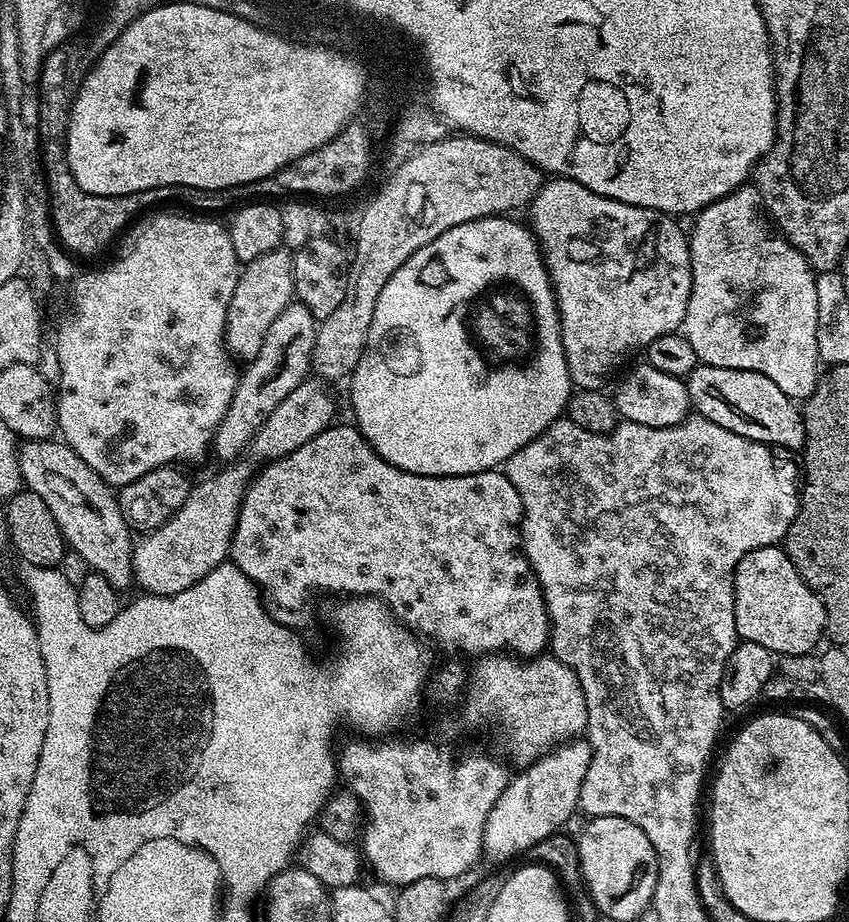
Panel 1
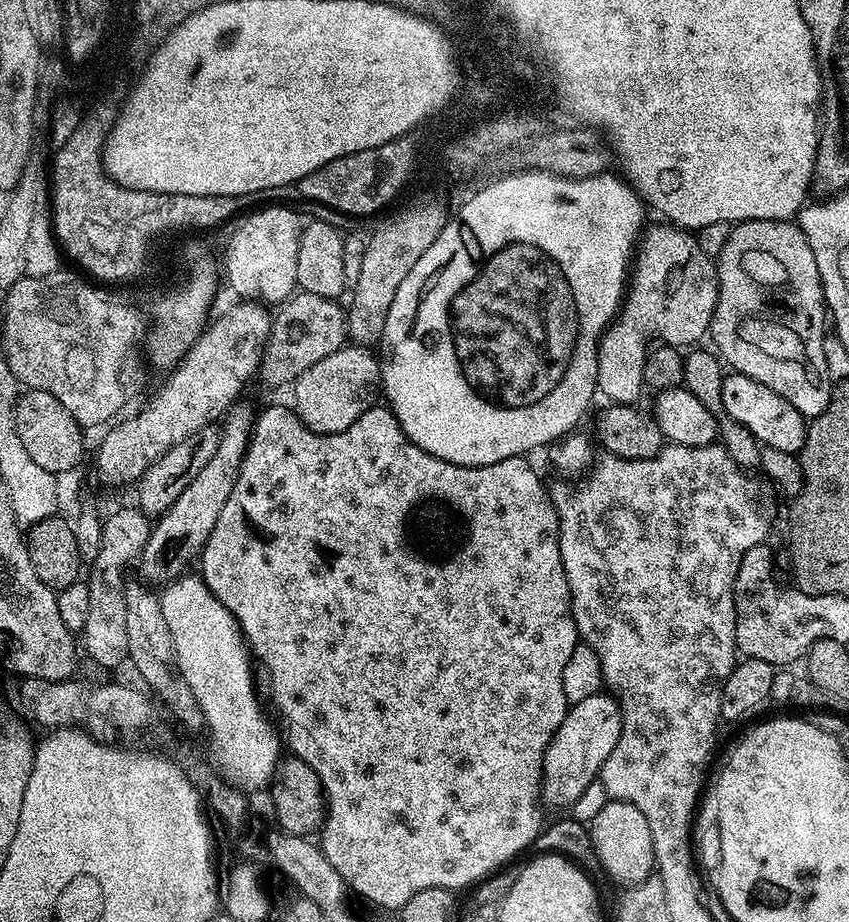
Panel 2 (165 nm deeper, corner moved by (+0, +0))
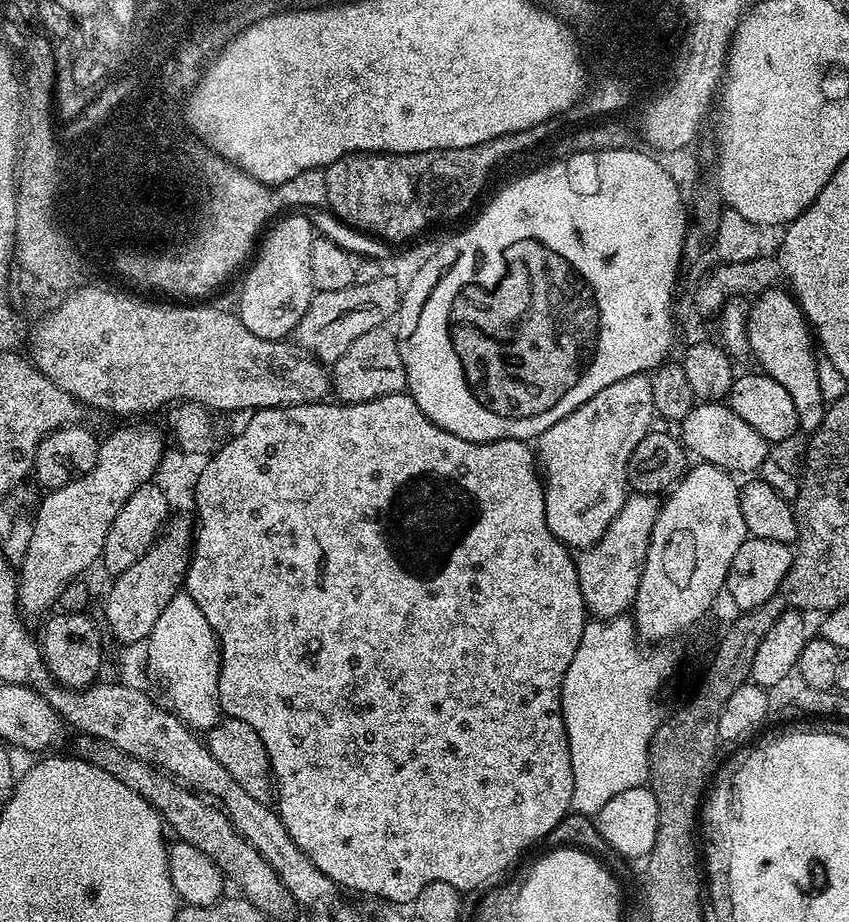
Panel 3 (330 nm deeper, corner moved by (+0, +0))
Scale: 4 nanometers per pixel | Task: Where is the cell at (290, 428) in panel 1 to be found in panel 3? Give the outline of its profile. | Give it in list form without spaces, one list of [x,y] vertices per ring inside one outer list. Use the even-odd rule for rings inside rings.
[[[387,327],[367,330],[330,368],[330,388],[337,401],[354,404],[404,392],[408,386],[402,354],[396,345],[395,335]]]

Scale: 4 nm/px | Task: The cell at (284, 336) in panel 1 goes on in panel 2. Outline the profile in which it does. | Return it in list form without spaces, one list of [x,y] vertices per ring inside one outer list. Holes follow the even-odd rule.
[[[233,407],[227,413],[220,433],[220,445],[213,460],[199,471],[198,476],[178,496],[178,500],[153,523],[152,533],[139,549],[140,572],[149,585],[167,586],[173,580],[180,579],[189,571],[188,563],[191,560],[193,563],[203,552],[204,544],[218,522],[218,514],[222,514],[222,506],[226,506],[226,498],[230,498],[230,490],[234,490],[234,482],[240,473],[240,463],[248,451],[254,412],[240,407]]]

